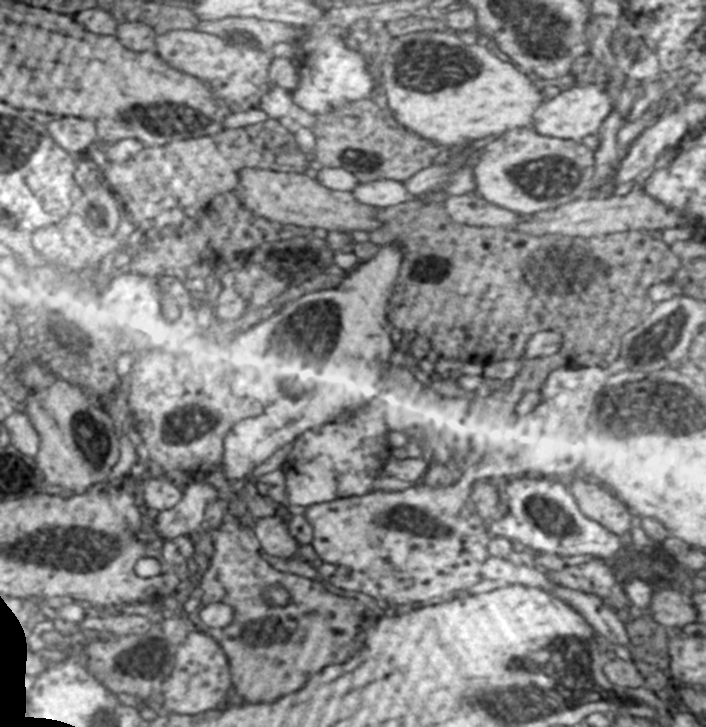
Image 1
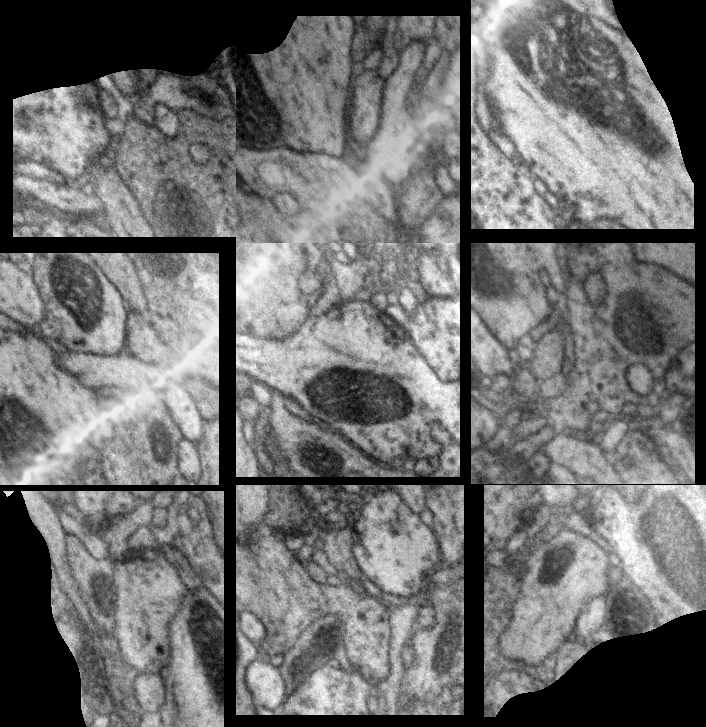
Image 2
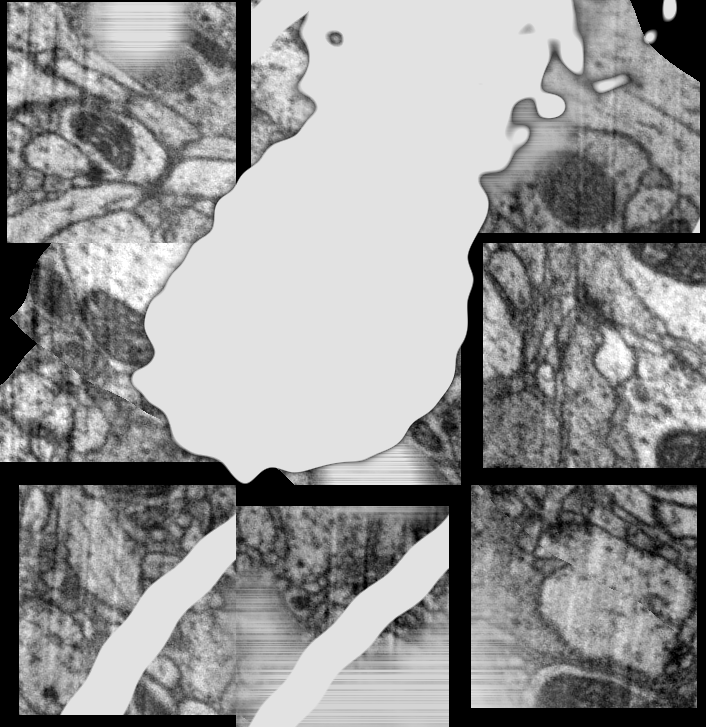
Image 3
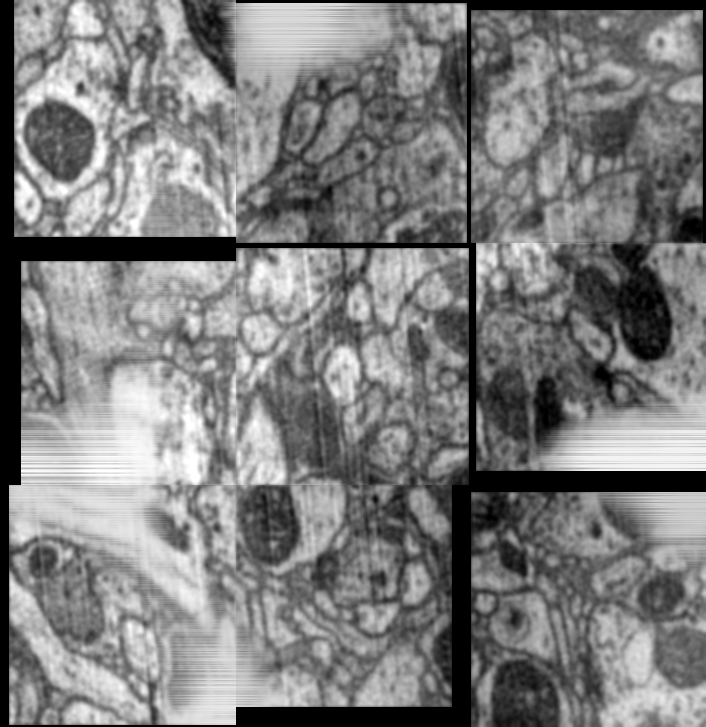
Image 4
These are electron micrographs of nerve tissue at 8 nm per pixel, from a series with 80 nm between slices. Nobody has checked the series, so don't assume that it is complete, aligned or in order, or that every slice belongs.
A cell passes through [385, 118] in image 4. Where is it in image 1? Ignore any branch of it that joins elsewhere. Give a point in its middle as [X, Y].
[648, 641]

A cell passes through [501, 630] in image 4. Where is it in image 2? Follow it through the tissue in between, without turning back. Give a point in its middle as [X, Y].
[598, 479]

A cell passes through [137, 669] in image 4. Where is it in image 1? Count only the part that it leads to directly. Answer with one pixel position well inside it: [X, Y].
[576, 114]

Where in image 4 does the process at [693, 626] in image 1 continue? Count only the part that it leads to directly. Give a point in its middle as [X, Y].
[412, 69]

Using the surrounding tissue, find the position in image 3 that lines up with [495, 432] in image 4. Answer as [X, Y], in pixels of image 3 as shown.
[177, 94]

